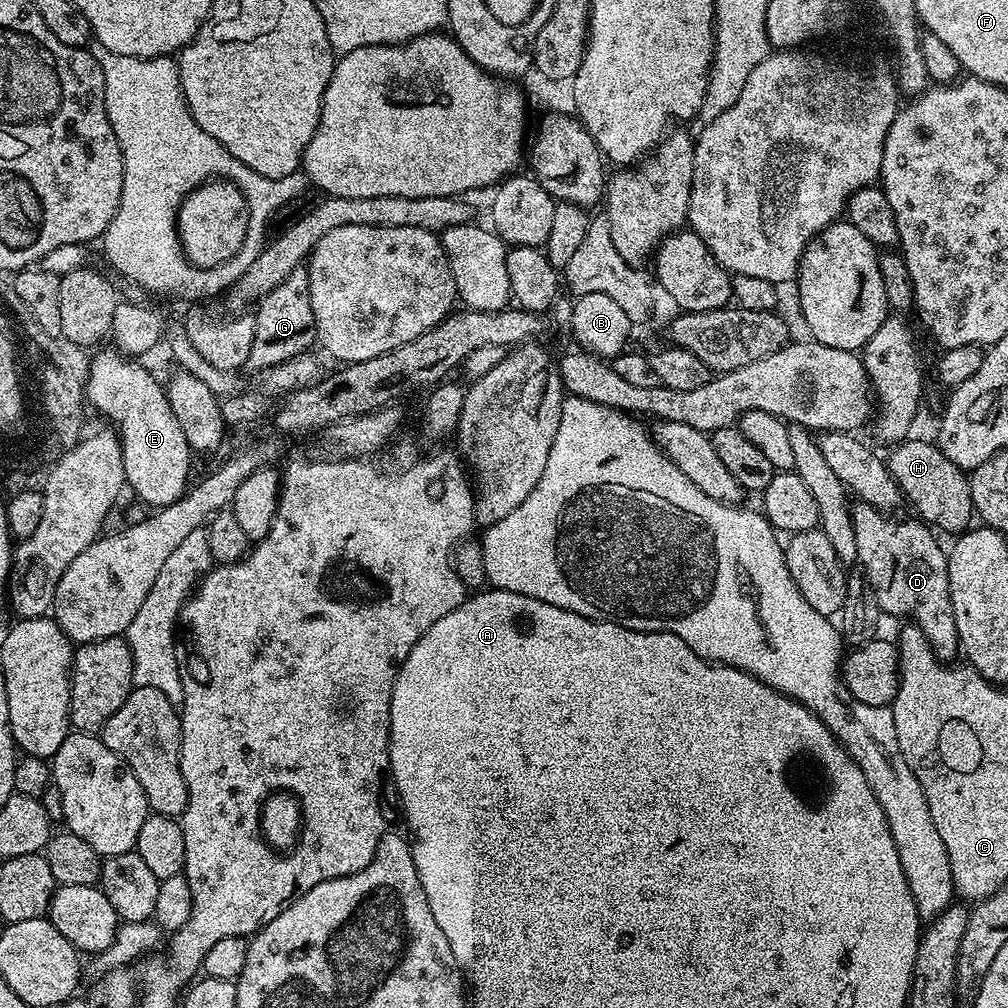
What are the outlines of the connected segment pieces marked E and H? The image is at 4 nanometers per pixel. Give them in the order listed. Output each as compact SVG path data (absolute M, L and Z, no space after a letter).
M115 350L98 353L88 368L86 400L108 419L105 421L120 423L118 433L127 487L136 491L138 499L152 504L153 509L165 508L188 491L188 471L192 468L194 452L170 408L165 385L140 364L143 363Z
M909 438L900 441L889 452L892 452L886 456L889 474L893 476L894 482L900 488L903 499L905 501L908 499L916 507L917 513L915 512L915 515L923 523L935 526L941 533L943 533L942 531L952 532L951 534L967 532L974 520L974 509L972 506L972 486L965 469L954 466L954 462L950 462L950 458L946 458L946 454L942 454L942 450L933 441L931 444L928 440Z

